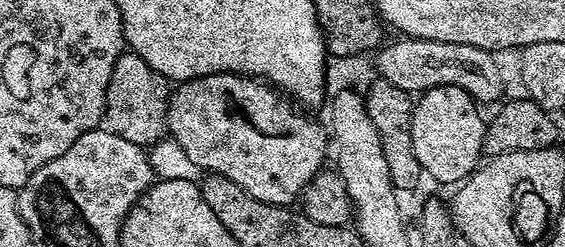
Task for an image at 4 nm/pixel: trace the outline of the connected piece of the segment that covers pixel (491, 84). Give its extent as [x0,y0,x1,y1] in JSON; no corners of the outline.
[375,38,503,105]

